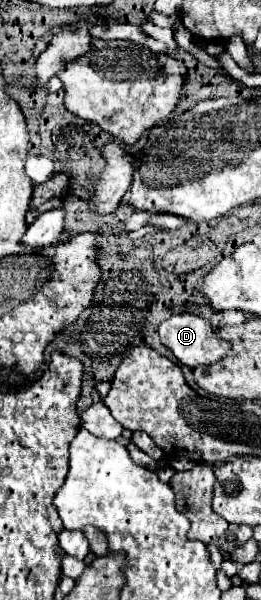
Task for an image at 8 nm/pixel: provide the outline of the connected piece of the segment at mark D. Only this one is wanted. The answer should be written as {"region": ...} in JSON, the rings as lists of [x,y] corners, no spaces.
{"region":[[[176,314],[170,316],[168,320],[164,320],[158,326],[158,334],[160,334],[160,342],[188,368],[196,368],[196,366],[210,366],[214,362],[218,362],[222,356],[226,356],[228,352],[228,342],[224,342],[214,328],[210,326],[208,320],[194,316],[194,314]]]}

